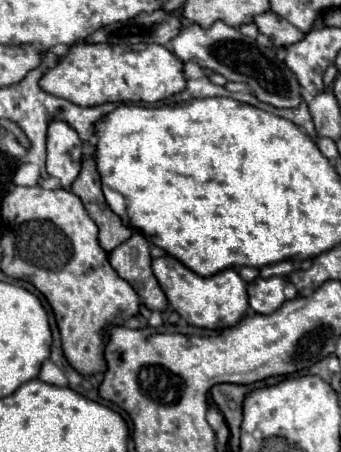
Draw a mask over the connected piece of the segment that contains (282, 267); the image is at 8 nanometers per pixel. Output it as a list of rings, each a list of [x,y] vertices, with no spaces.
[[[284,260],[284,262],[278,262],[278,264],[270,264],[270,266],[264,266],[260,268],[260,276],[262,278],[270,278],[270,276],[286,276],[294,270],[294,264]]]

